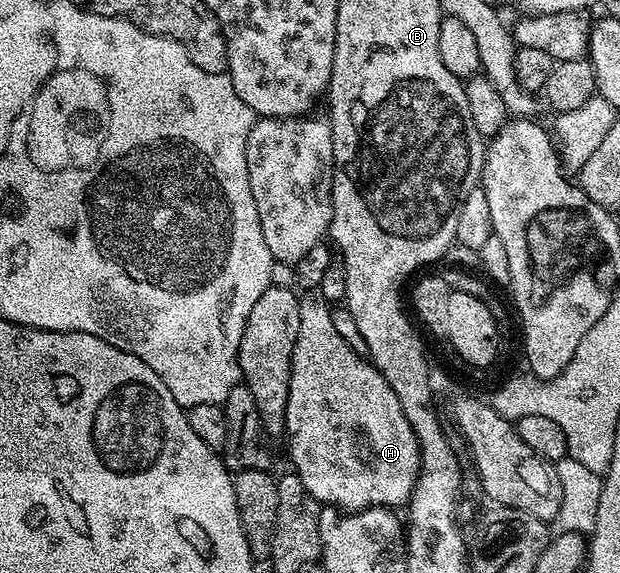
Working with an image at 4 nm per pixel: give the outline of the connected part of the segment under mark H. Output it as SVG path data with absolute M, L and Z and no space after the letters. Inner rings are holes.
M314 291L298 299L300 331L290 364L290 390L286 408L285 436L290 437L293 472L320 503L339 505L342 511L361 511L375 507L405 506L418 482L422 453L396 391L388 387L384 375L363 354L356 353L332 327L332 309L324 295Z

